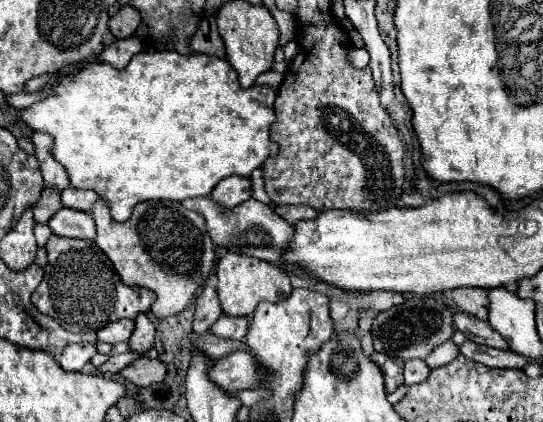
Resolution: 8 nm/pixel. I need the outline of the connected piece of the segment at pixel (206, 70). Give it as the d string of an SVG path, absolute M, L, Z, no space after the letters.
M142 52L136 54L130 64L124 70L116 70L110 64L104 62L96 62L90 64L88 68L82 68L80 72L76 72L70 78L64 78L62 82L58 82L52 88L52 94L40 102L34 102L32 106L20 110L20 118L34 130L34 132L46 132L54 138L54 146L52 146L52 156L66 168L68 178L70 178L70 186L72 188L90 188L94 190L110 208L110 214L116 222L124 222L130 218L132 208L138 202L144 200L176 200L182 202L186 198L196 198L196 196L208 196L212 192L212 188L226 176L238 174L238 176L250 176L252 170L256 170L258 166L264 164L264 160L268 156L276 156L278 154L278 146L268 138L268 128L274 120L274 98L276 98L276 90L274 88L260 88L260 86L250 86L250 88L242 88L238 82L238 74L236 70L222 58L216 56L206 56L206 54L190 54L190 56L182 56L178 52Z

